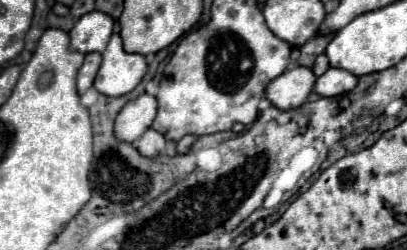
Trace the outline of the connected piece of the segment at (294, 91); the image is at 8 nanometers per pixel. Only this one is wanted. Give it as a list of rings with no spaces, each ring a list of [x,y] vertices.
[[[309,67],[287,69],[267,85],[265,97],[277,109],[283,109],[283,111],[297,109],[307,101],[307,95],[313,91],[315,79],[317,77]]]

